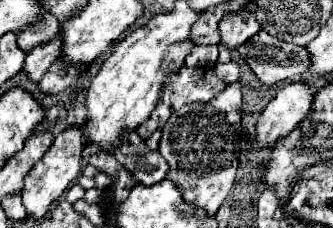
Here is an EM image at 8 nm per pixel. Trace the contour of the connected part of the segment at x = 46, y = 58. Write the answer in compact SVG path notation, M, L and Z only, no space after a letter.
M56 35L56 39L52 39L52 43L44 43L44 47L36 47L28 53L24 69L30 73L30 77L34 81L40 81L44 77L44 73L48 71L48 67L62 55L62 43L60 43L60 35Z

